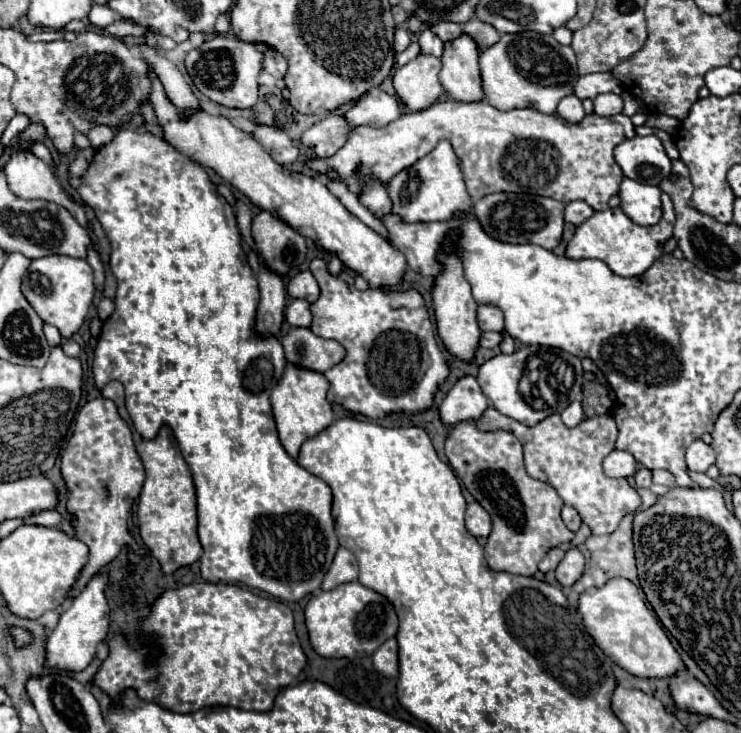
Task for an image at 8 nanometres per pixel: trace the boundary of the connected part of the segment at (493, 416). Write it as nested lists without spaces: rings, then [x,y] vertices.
[[[489,405],[489,409],[483,413],[483,417],[475,425],[481,431],[497,431],[497,429],[503,429],[503,431],[513,433],[519,439],[519,443],[523,445],[527,473],[533,479],[537,479],[537,481],[549,483],[557,491],[557,495],[565,501],[565,505],[571,505],[573,509],[577,509],[577,513],[581,515],[581,521],[585,525],[589,525],[589,529],[591,529],[593,535],[613,533],[617,529],[619,521],[627,513],[637,511],[637,507],[641,505],[641,497],[639,497],[637,489],[631,487],[627,479],[611,479],[601,469],[601,461],[605,459],[605,455],[609,455],[615,449],[615,439],[617,439],[617,425],[615,425],[615,421],[609,415],[599,415],[599,417],[593,417],[593,419],[585,419],[577,427],[571,427],[571,429],[567,425],[563,425],[563,421],[561,421],[559,415],[549,415],[541,423],[537,423],[533,427],[527,427],[527,425],[523,425],[523,423],[511,419],[511,417],[501,415],[493,405]]]

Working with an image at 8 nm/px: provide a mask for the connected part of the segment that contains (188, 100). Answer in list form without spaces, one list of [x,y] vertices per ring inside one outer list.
[[[141,45],[141,51],[143,51],[143,59],[159,75],[169,99],[175,103],[181,115],[191,115],[195,109],[199,109],[199,101],[193,95],[191,87],[185,83],[179,69],[169,59],[159,57],[151,45]]]

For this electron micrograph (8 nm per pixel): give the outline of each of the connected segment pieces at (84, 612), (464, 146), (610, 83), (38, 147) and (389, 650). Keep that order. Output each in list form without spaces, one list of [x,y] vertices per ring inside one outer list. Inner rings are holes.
[[[95,575],[87,587],[71,601],[71,607],[67,607],[59,619],[59,625],[47,635],[45,643],[45,667],[47,669],[61,669],[69,673],[83,671],[91,659],[95,657],[97,645],[105,641],[109,631],[109,605],[105,599],[105,587],[109,579],[107,575]]]
[[[441,101],[431,105],[429,109],[417,113],[405,113],[397,121],[389,123],[387,127],[357,127],[349,135],[349,141],[337,155],[327,159],[309,161],[309,167],[325,175],[327,169],[335,169],[341,179],[349,185],[353,193],[359,193],[361,175],[373,175],[375,179],[387,183],[399,171],[411,167],[417,159],[425,157],[441,139],[451,141],[457,157],[461,159],[461,169],[465,175],[467,191],[477,201],[485,195],[505,191],[505,193],[533,193],[553,197],[561,203],[569,201],[585,201],[595,211],[603,211],[609,205],[609,199],[619,191],[623,181],[623,173],[613,173],[613,147],[625,139],[635,135],[633,123],[627,115],[619,113],[613,117],[601,115],[587,115],[581,123],[569,123],[557,113],[545,115],[535,109],[513,109],[513,111],[499,111],[491,107],[487,101],[479,103],[459,103],[459,101]],[[361,165],[361,175],[355,175],[355,167]]]
[[[589,73],[575,83],[575,95],[579,99],[595,99],[601,93],[623,93],[623,89],[611,73]]]
[[[33,143],[33,145],[29,145],[29,151],[33,153],[33,155],[37,155],[39,159],[43,159],[53,171],[55,171],[55,161],[53,161],[53,155],[51,155],[51,151],[43,145],[43,143]]]
[[[387,639],[375,653],[373,653],[373,665],[379,673],[387,677],[397,677],[399,673],[399,661],[397,661],[397,639]]]

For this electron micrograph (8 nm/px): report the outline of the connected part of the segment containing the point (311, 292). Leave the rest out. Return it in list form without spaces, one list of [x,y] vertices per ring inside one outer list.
[[[301,271],[289,281],[287,293],[295,299],[305,299],[309,303],[315,303],[319,297],[319,285],[311,271]]]

